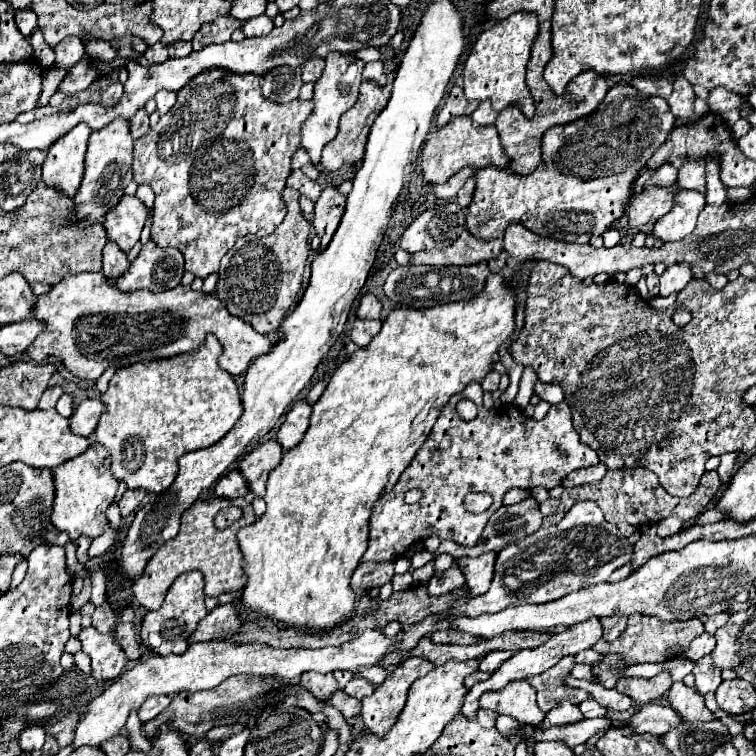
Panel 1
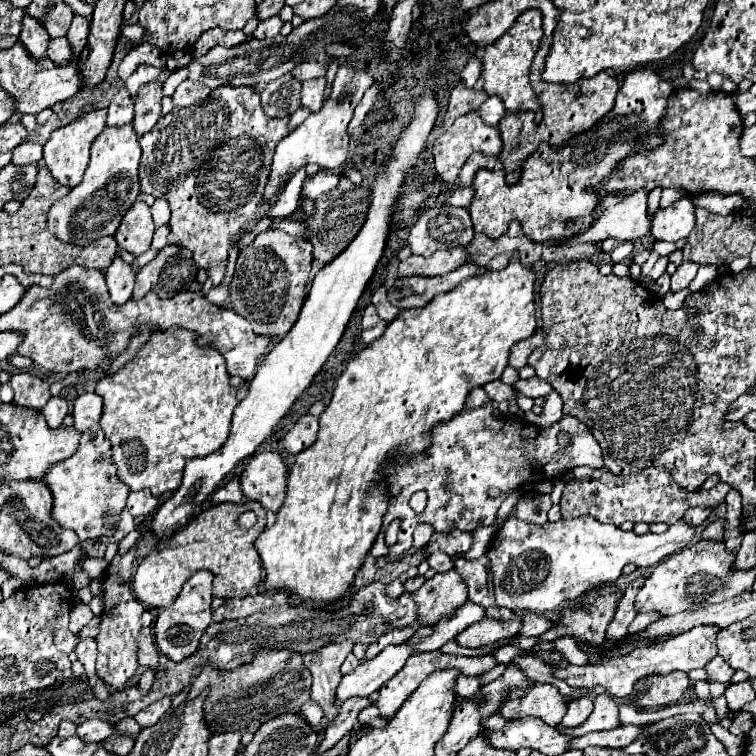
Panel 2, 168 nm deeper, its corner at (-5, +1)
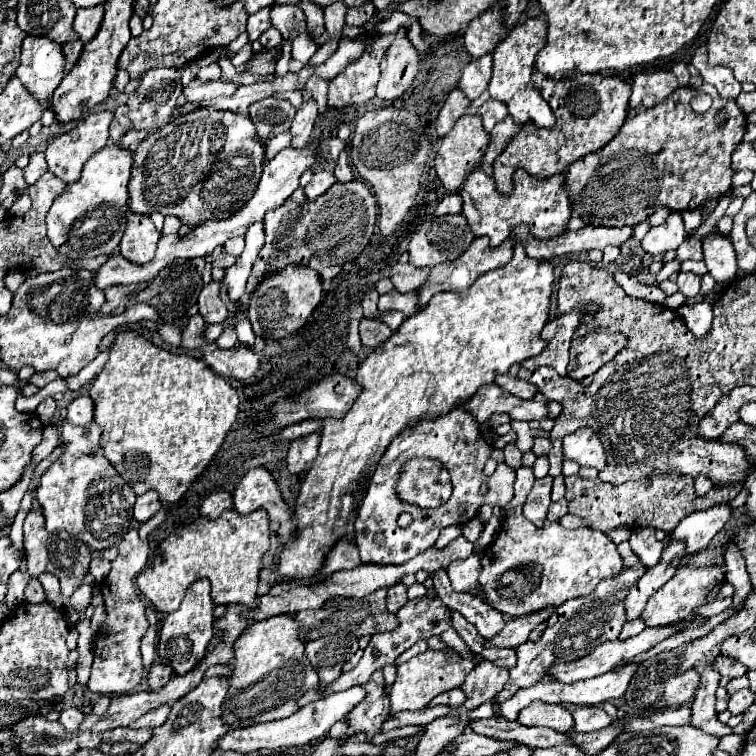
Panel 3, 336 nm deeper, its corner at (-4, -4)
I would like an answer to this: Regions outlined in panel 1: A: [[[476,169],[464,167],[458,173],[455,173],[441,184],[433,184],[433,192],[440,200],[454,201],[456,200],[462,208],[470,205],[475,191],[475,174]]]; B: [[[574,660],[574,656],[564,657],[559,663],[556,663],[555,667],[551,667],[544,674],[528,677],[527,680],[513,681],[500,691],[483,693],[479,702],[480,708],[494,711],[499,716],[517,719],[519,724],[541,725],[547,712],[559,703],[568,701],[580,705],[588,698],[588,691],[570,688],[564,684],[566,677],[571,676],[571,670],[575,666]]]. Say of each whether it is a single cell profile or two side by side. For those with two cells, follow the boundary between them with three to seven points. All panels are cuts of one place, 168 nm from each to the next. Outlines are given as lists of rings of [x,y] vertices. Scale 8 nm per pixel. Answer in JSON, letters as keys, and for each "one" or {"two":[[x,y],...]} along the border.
{"A":{"two":[[474,176],[470,176],[465,181],[456,194],[455,199]]},"B":{"two":[[527,679],[527,682],[535,690],[537,705],[546,712]]}}

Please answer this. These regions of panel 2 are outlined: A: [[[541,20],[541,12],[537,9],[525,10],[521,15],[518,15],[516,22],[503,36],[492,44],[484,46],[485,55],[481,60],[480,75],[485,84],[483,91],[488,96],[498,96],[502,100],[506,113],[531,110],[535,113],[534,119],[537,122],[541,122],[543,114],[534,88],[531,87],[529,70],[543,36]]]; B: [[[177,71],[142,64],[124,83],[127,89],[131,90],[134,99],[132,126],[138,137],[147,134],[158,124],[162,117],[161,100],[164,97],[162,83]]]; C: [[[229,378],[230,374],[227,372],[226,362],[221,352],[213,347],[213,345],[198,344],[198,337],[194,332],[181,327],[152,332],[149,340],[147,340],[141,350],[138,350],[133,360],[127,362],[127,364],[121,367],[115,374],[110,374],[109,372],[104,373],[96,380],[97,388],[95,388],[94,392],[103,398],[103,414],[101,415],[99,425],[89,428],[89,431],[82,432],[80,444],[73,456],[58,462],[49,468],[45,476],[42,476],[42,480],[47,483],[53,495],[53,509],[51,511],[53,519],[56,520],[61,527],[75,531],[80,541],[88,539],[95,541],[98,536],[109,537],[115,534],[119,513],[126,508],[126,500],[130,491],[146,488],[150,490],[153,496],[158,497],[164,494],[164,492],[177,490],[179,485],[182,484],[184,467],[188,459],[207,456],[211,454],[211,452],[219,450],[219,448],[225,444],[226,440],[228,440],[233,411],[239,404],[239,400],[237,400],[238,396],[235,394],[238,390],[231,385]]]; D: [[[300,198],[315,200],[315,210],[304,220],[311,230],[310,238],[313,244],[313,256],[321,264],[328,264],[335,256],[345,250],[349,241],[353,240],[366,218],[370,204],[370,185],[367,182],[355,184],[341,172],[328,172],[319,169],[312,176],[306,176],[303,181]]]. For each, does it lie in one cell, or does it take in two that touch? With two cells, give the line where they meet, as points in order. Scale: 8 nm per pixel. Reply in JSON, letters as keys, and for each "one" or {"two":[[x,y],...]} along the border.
{"A":"one","B":{"two":[[161,83],[150,82],[140,87],[137,90],[135,99]]},"C":{"two":[[99,424],[101,431],[111,446],[116,475],[130,490]]},"D":{"two":[[342,175],[334,187],[315,200]]}}

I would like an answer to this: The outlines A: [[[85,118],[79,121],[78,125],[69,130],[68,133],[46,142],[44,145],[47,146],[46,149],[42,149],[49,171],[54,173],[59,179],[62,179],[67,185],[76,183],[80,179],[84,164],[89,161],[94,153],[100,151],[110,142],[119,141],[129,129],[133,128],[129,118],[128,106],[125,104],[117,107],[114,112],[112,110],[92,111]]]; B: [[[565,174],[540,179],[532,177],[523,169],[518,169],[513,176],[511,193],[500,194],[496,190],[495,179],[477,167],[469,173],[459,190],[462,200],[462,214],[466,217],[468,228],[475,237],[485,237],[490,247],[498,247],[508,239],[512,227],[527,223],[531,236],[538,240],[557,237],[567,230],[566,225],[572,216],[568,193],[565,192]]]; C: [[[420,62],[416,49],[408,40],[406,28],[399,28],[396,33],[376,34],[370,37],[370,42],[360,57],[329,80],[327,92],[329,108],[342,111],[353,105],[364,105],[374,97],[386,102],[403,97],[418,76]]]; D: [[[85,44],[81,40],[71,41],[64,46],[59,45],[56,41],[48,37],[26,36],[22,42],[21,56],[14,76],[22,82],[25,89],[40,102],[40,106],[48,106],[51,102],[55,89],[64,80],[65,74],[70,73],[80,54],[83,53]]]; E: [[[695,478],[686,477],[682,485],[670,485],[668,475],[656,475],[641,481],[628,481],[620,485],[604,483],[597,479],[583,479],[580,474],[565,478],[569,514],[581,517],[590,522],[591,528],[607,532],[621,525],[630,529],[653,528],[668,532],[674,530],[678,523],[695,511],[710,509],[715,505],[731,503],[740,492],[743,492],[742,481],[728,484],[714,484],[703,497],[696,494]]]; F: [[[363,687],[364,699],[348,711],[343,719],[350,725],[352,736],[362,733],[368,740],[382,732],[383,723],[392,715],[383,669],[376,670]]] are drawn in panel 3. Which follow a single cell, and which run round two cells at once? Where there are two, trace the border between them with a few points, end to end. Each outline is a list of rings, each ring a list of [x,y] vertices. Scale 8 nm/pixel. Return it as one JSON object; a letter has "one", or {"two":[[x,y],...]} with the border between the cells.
{"A":{"two":[[114,112],[108,128],[108,139],[110,141]]},"B":"one","C":{"two":[[395,33],[380,62],[379,78],[374,89],[375,96]]},"D":{"two":[[62,46],[61,49],[64,56],[63,71],[65,73]]},"E":"one","F":"one"}

